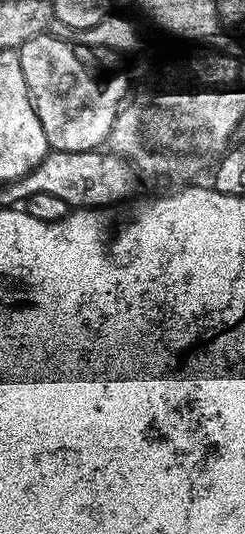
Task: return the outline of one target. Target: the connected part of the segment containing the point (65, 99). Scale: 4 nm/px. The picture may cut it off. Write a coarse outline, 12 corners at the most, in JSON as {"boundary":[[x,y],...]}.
{"boundary":[[46,32],[19,57],[50,147],[104,147],[122,55]]}

